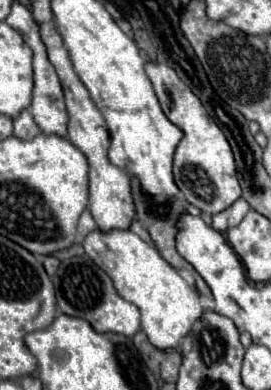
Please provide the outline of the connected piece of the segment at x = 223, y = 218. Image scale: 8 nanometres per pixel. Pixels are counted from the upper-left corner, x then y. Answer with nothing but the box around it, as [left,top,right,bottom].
[213,198,251,232]

